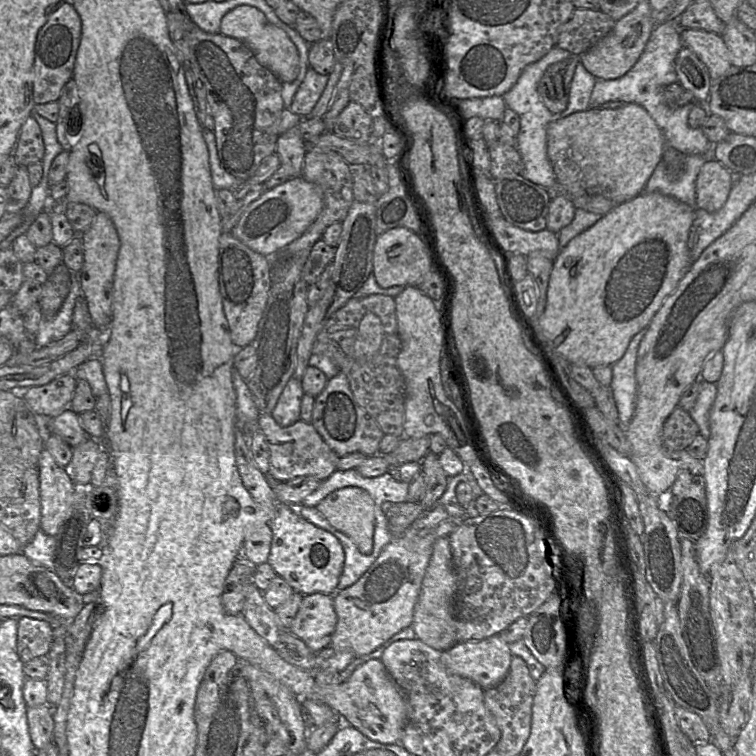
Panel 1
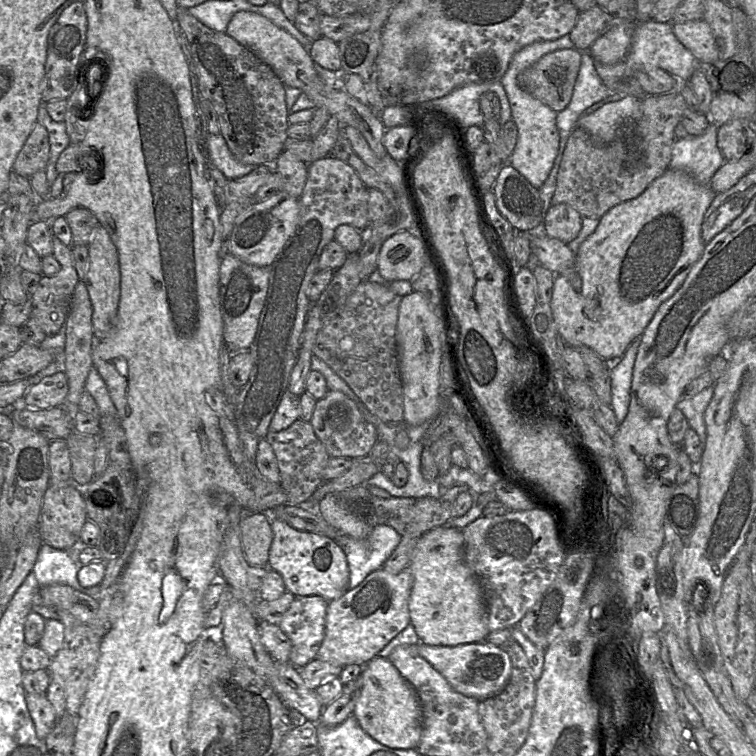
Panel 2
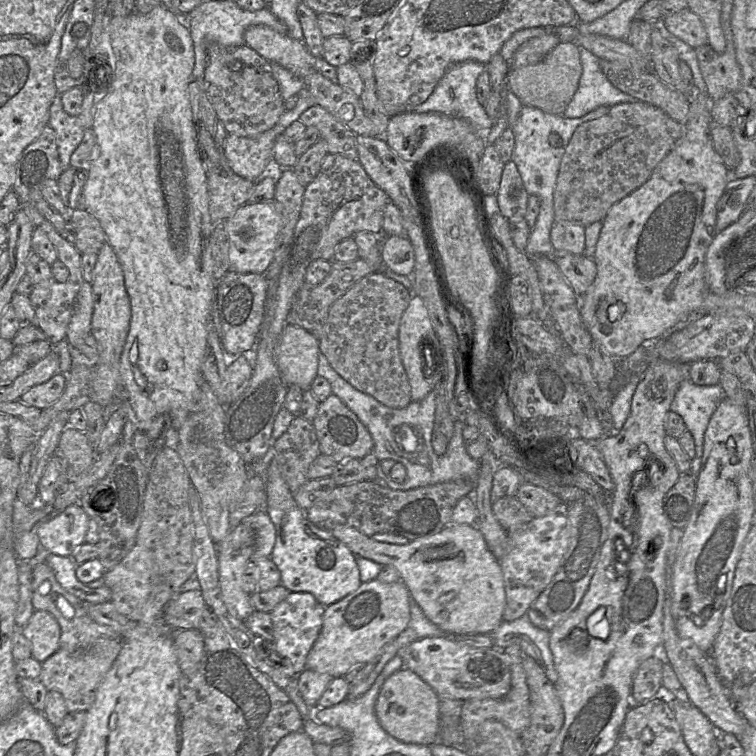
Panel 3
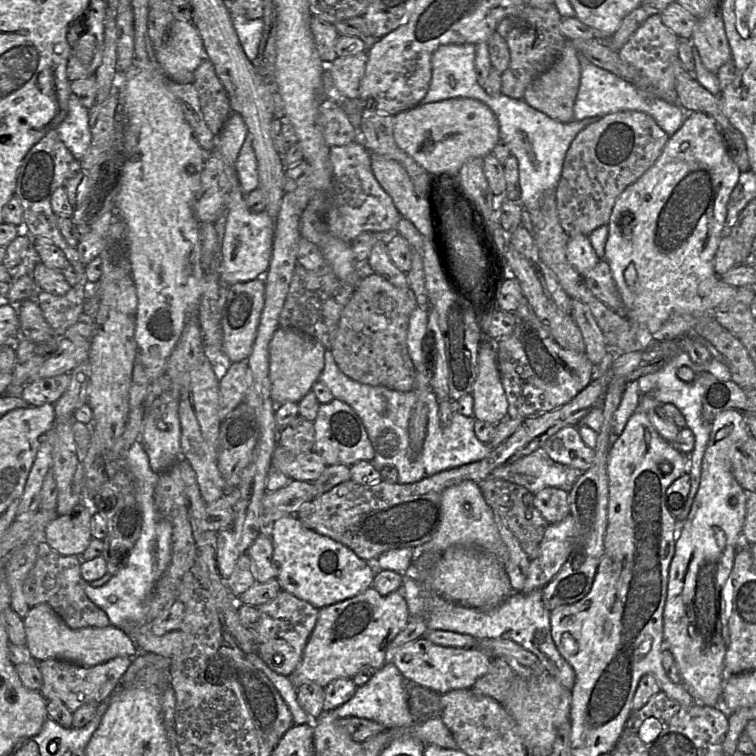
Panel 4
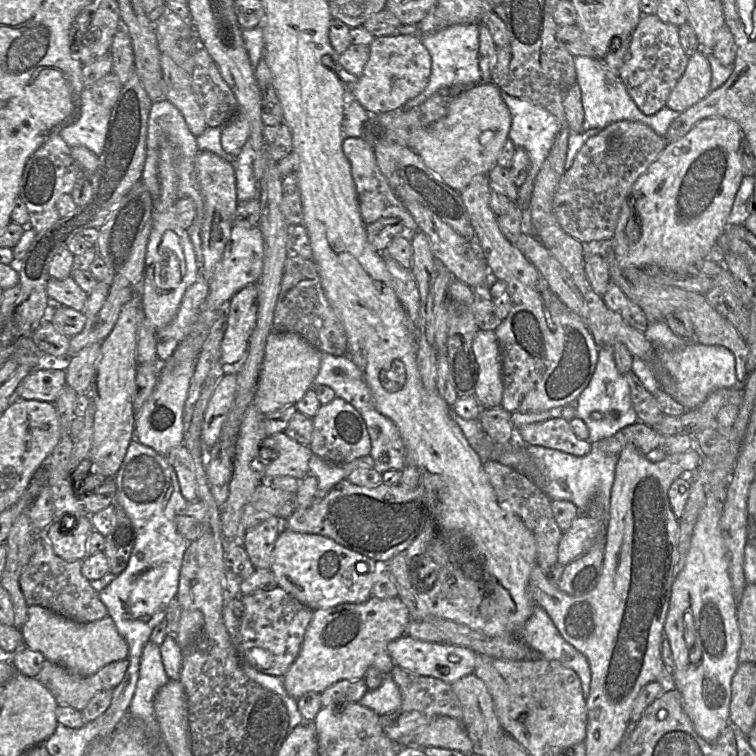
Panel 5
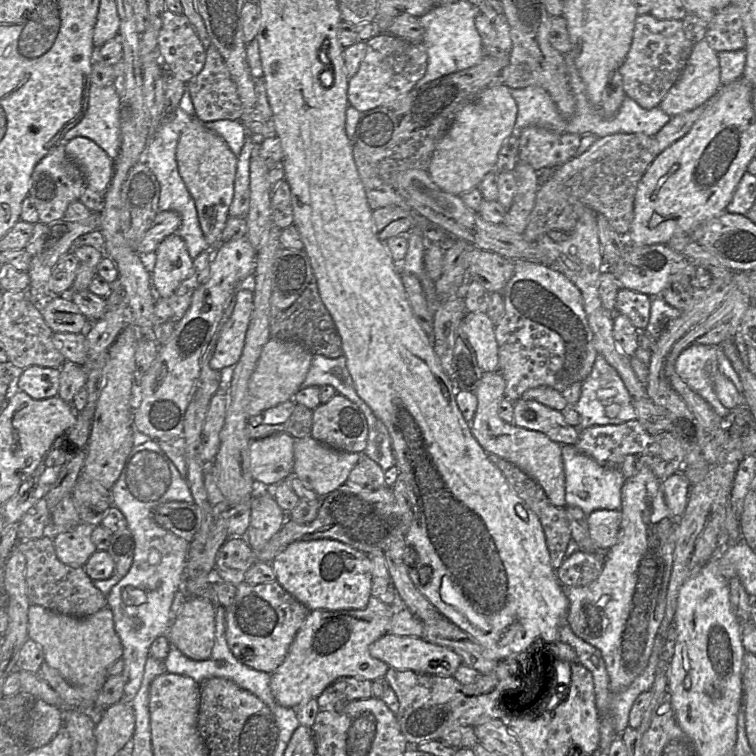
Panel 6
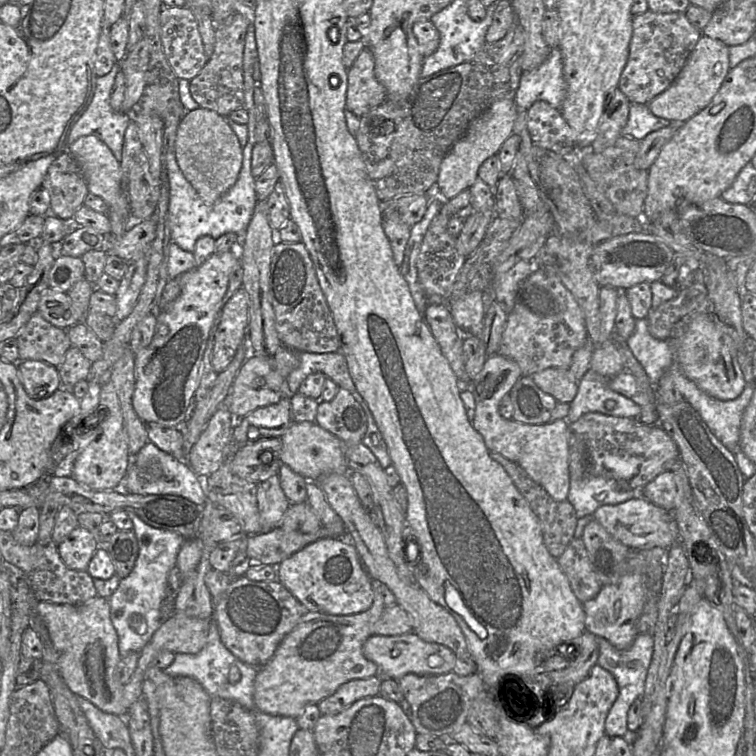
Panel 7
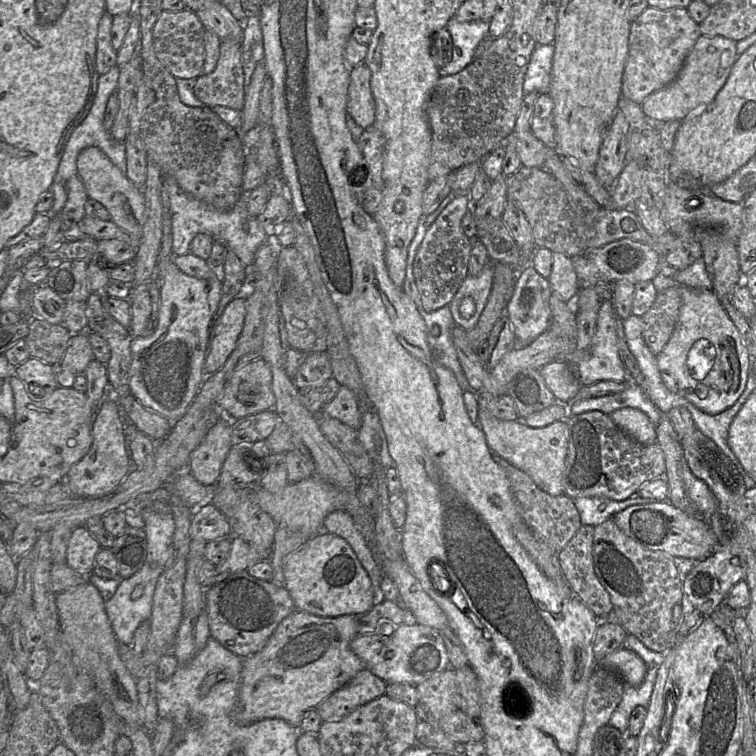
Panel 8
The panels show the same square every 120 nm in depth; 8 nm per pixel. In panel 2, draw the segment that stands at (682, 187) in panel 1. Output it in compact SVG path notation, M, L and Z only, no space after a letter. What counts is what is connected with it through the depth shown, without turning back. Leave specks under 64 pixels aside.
M710 122L703 134L699 136L689 135L686 138L676 139L672 145L668 168L685 171L698 183L709 185L712 176L725 161L717 146L717 127L713 122Z

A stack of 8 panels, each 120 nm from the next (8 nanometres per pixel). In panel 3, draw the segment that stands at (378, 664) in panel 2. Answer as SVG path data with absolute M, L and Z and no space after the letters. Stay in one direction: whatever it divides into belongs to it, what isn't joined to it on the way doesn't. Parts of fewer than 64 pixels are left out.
M403 667L385 680L375 704L375 713L381 727L395 739L431 746L438 741L439 705L437 693L414 672Z

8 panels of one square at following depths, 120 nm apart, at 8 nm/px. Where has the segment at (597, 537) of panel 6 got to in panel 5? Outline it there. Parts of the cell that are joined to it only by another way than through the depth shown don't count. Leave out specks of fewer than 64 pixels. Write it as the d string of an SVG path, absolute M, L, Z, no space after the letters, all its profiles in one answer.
M580 513L572 521L571 527L563 532L558 545L557 563L566 566L586 553L603 528L606 528L605 524Z

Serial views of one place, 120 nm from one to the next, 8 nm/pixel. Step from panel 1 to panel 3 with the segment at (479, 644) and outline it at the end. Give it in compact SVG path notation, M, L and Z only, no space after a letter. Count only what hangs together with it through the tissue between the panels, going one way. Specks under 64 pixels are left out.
M443 635L418 639L399 650L398 656L403 666L427 683L440 699L497 699L510 689L511 672L503 649L477 648L460 644L454 637Z

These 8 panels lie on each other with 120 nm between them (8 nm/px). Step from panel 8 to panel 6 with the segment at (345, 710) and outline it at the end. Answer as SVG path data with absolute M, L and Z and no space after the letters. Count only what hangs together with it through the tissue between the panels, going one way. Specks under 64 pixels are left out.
M355 677L337 679L317 698L319 709L329 711L353 700L371 698L373 696L372 682Z

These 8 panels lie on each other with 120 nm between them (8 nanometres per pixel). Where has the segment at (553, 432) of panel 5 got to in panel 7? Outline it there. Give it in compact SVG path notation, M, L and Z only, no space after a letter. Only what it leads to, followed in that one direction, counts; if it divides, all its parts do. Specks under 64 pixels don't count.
M521 376L509 394L513 404L512 419L524 424L546 424L551 422L551 412L557 400L542 391L532 376Z

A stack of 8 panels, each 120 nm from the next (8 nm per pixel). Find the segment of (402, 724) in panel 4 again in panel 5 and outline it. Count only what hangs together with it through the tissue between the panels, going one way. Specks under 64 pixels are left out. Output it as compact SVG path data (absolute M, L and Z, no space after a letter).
M385 675L382 684L375 690L368 690L358 703L383 716L399 709L401 702L398 686L390 675Z

